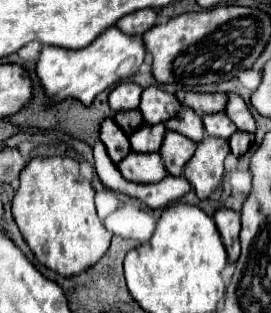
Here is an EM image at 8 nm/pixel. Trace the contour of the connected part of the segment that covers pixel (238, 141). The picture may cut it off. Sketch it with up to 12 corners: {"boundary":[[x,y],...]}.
{"boundary":[[238,130],[230,138],[234,156],[242,156],[254,142],[254,134]]}

